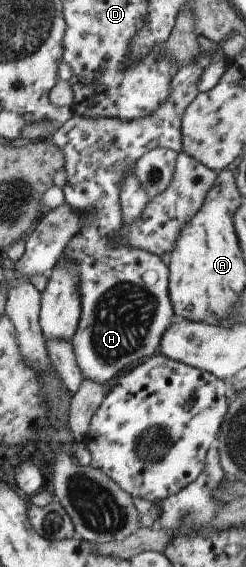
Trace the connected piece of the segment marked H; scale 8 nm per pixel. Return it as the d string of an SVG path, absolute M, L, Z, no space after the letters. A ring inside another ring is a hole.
M197 35L201 56L197 56L189 66L183 67L171 79L171 92L169 98L149 116L139 120L119 120L119 118L83 118L79 114L71 115L71 118L56 130L49 141L59 145L59 150L65 156L64 171L67 182L63 189L65 202L77 210L81 216L85 216L85 222L79 228L79 234L75 234L62 256L67 260L77 262L77 274L79 274L79 294L81 294L81 316L77 330L71 340L75 358L81 372L93 382L112 384L117 376L123 371L137 365L142 360L158 353L159 344L171 322L175 320L175 312L171 306L168 289L168 267L161 261L161 257L133 248L129 244L117 244L109 242L109 234L115 236L121 230L122 210L119 202L121 184L127 176L127 172L135 166L135 163L147 151L157 147L174 150L176 153L183 151L181 142L181 120L187 106L199 96L197 84L203 76L203 70L213 62L211 52L220 47L211 42L209 38Z

